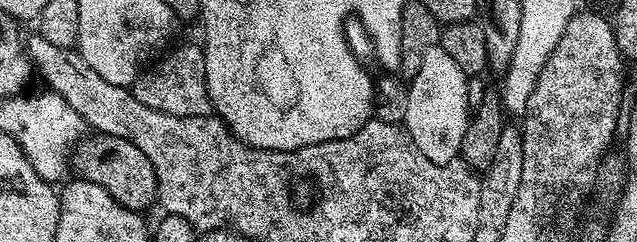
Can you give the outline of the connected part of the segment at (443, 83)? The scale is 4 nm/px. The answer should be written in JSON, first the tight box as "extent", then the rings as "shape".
{"extent":[403,46,470,164],"shape":[[[439,46],[426,50],[426,58],[422,58],[422,67],[418,74],[411,77],[409,88],[406,88],[406,118],[403,127],[408,129],[410,138],[426,158],[435,164],[448,164],[460,156],[462,134],[466,134],[466,126],[470,119],[468,107],[468,82],[462,66],[446,54]]]}

